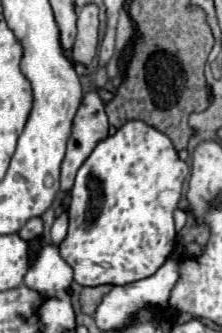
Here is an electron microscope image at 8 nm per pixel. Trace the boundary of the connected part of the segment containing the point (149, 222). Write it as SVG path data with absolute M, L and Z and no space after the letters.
M131 120L121 126L115 136L101 140L77 172L69 204L69 234L59 244L63 260L75 272L75 282L79 282L81 286L119 286L157 272L157 268L169 258L175 246L173 212L179 204L183 180L187 178L187 174L189 166L179 160L171 140L145 122Z

